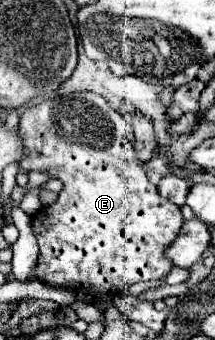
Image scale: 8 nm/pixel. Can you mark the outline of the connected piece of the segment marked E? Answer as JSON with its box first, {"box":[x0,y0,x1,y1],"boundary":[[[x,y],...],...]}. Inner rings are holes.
{"box":[18,93,184,301],"boundary":[[[80,93],[64,99],[48,99],[36,107],[24,107],[20,111],[18,133],[24,145],[20,167],[26,173],[48,173],[64,183],[58,199],[32,217],[32,233],[40,247],[36,267],[30,271],[32,281],[42,281],[52,287],[88,289],[82,293],[96,301],[106,299],[112,293],[124,293],[132,283],[164,279],[170,273],[174,265],[164,253],[178,237],[184,217],[180,207],[162,199],[158,187],[148,181],[134,149],[132,125],[126,117],[110,109],[104,97],[96,93]]]}

